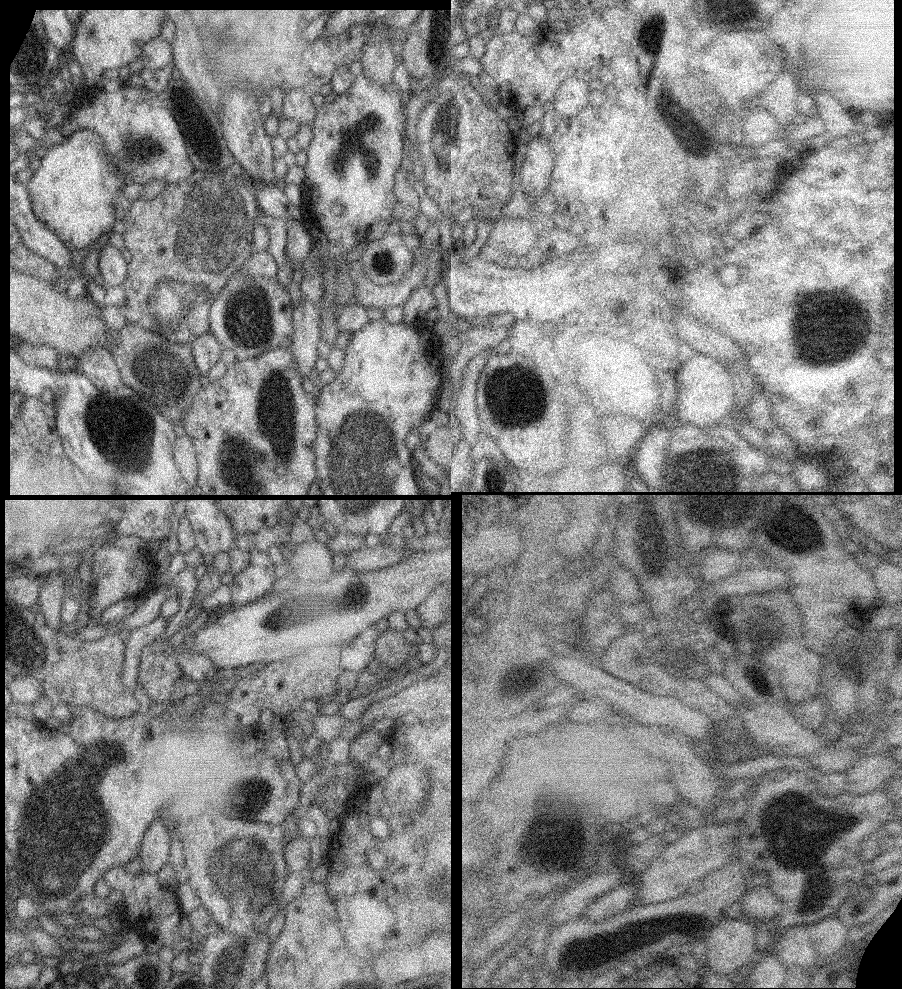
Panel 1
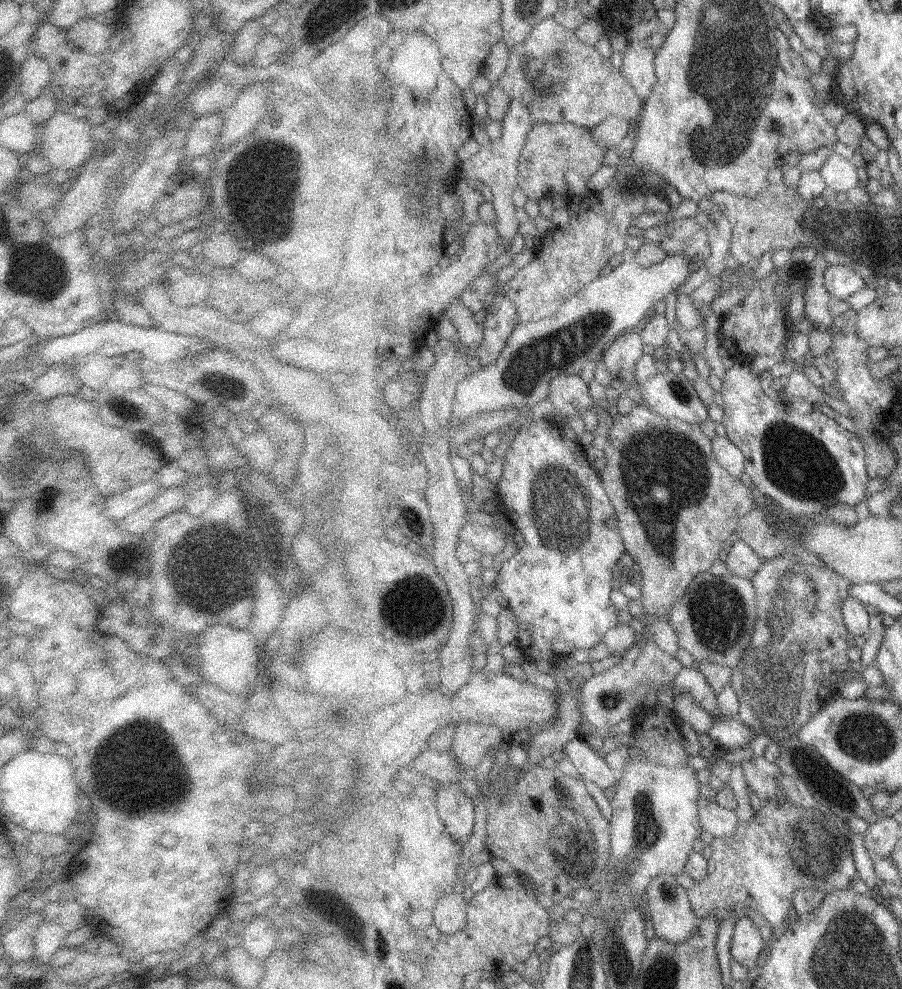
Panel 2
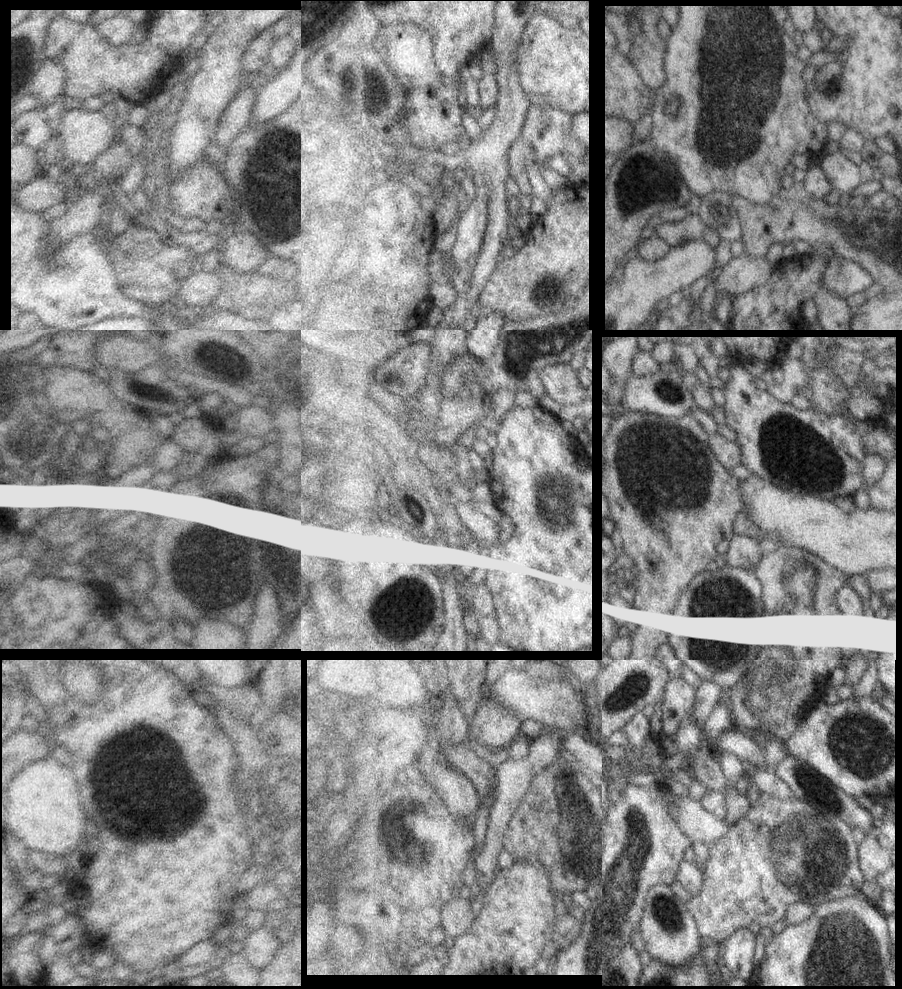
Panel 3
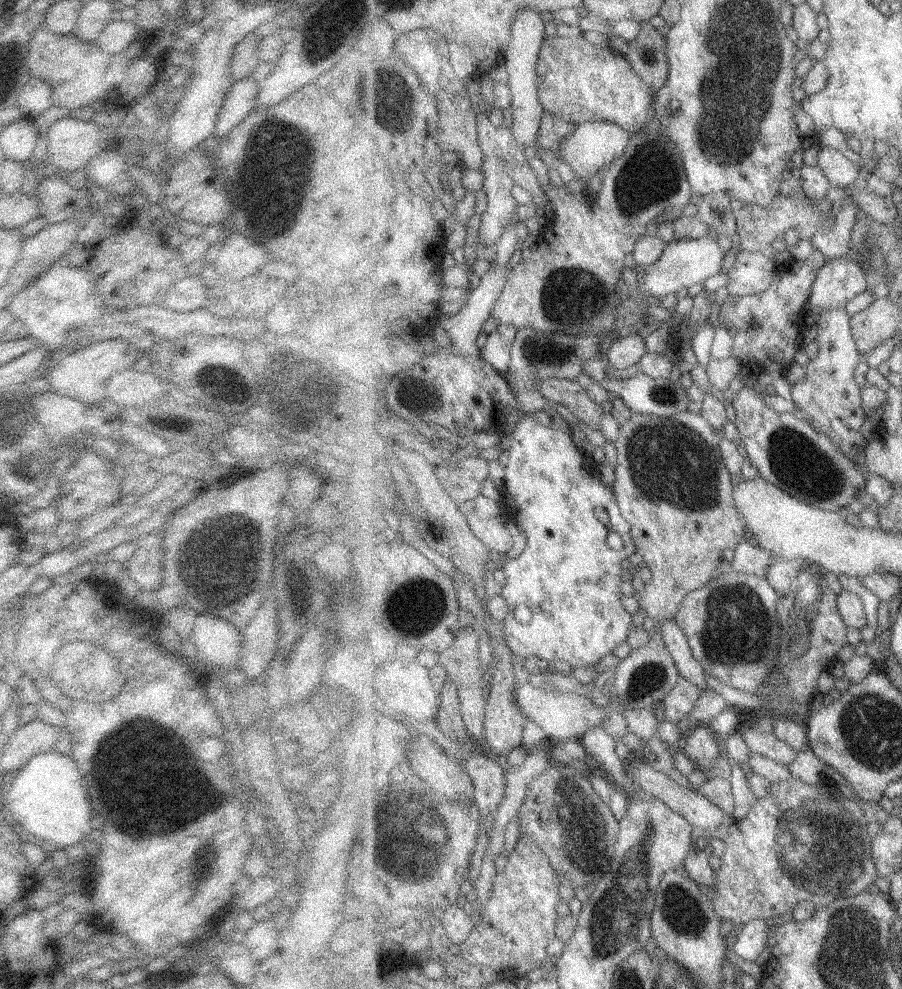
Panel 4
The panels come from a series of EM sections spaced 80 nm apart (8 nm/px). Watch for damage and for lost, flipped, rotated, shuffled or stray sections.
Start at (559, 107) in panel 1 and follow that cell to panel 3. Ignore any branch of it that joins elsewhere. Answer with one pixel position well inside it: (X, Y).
(458, 917)

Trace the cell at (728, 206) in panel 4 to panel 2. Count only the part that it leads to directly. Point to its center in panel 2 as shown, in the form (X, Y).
(710, 215)

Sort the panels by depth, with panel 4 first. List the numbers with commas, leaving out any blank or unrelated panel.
4, 3, 2, 1

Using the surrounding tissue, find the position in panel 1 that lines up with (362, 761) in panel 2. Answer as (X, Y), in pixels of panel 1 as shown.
(607, 263)

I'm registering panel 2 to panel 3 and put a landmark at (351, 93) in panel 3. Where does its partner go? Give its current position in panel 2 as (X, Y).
(363, 100)

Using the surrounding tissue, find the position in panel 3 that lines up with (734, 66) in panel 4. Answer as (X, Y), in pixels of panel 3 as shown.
(738, 67)

